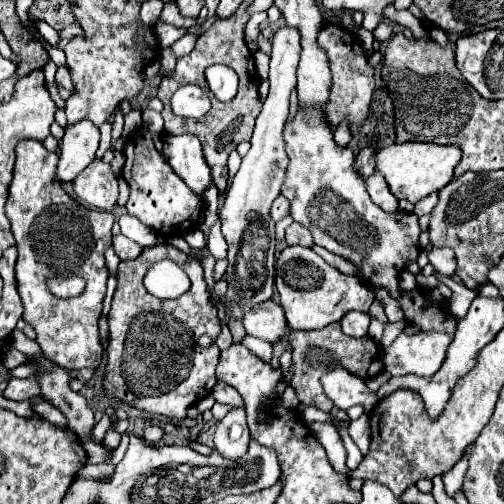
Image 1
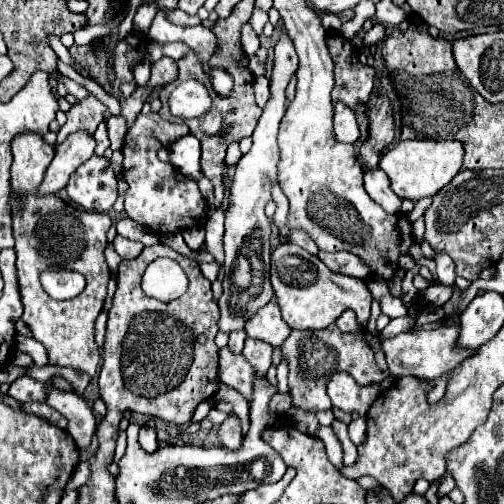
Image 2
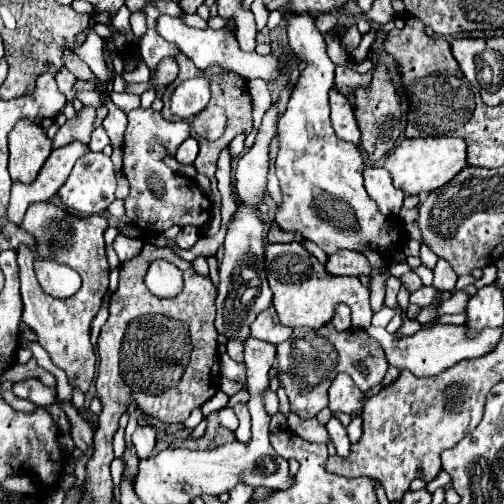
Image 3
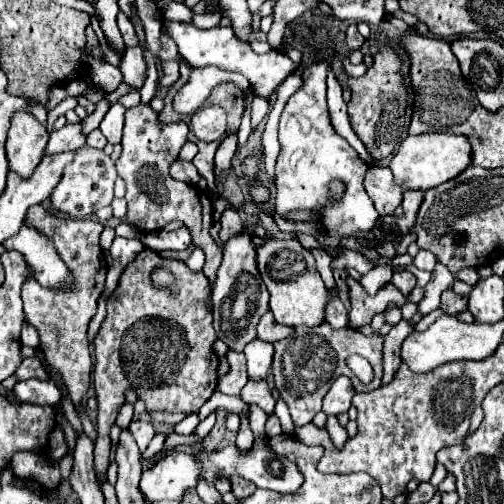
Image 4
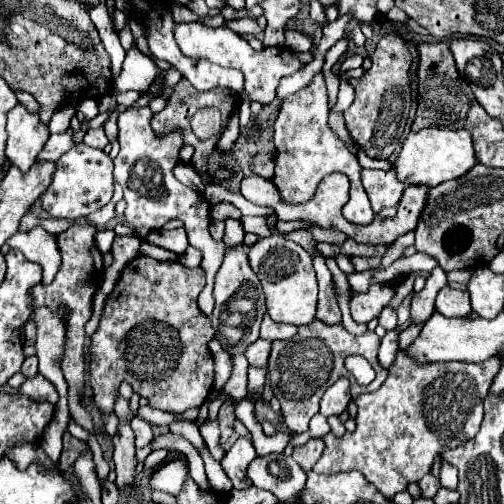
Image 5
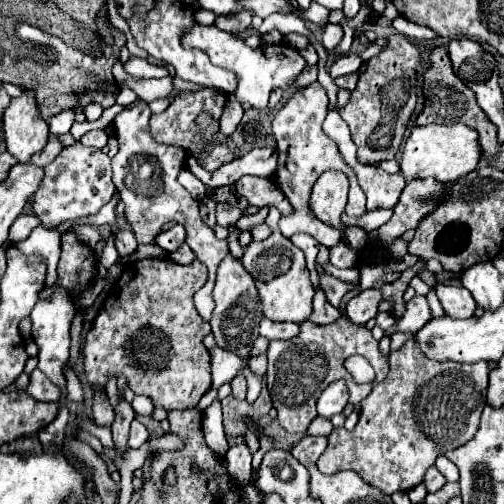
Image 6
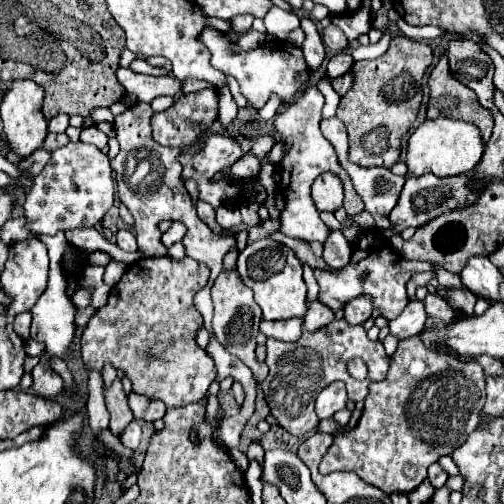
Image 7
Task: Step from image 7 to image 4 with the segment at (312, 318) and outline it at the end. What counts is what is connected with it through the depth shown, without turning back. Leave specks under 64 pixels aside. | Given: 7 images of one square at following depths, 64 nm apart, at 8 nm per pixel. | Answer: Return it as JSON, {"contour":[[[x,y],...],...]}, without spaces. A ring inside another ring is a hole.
{"contour":[[[312,248],[310,252],[312,252],[314,258],[316,258],[316,268],[318,268],[318,272],[322,274],[322,280],[324,280],[326,284],[328,284],[328,280],[334,280],[332,268],[330,268],[330,262],[332,262],[330,254],[324,252],[324,250],[320,250],[320,248]],[[334,298],[328,306],[326,306],[326,322],[332,326],[332,328],[344,328],[348,326],[348,310],[344,306],[342,300]]]}

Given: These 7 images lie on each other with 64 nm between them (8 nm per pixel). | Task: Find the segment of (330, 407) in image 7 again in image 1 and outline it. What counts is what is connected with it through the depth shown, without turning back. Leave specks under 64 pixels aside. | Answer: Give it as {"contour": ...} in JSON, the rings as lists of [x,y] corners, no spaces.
{"contour":[[[336,364],[322,376],[322,386],[330,400],[334,402],[334,406],[338,406],[340,410],[348,410],[350,406],[362,404],[368,412],[378,402],[376,396],[368,392],[364,380],[348,372],[342,364]]]}

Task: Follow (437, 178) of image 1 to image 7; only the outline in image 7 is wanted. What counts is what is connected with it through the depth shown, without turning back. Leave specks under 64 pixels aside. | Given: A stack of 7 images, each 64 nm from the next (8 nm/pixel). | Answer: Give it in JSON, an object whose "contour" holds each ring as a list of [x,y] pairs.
{"contour":[[[448,118],[428,120],[422,122],[408,140],[406,168],[408,176],[424,176],[424,174],[434,174],[440,178],[460,176],[472,172],[482,160],[482,154],[484,154],[484,144],[480,138],[480,130],[474,124]]]}

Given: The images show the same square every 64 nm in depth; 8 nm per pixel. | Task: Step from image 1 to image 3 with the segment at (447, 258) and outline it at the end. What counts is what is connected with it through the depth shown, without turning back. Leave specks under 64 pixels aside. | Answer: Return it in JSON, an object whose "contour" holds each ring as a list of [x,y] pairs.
{"contour":[[[438,260],[436,268],[434,268],[434,286],[438,290],[450,290],[450,292],[454,292],[456,280],[458,280],[458,276],[452,270],[452,266],[448,264],[448,260]]]}

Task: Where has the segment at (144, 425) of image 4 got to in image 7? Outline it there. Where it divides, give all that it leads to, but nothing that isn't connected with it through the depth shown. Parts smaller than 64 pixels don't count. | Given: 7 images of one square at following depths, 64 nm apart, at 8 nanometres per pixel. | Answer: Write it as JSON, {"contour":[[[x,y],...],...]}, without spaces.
{"contour":[[[134,420],[134,422],[130,422],[130,426],[122,432],[120,442],[122,442],[126,448],[136,450],[138,444],[140,444],[140,438],[142,438],[142,428],[140,428],[140,424]]]}

